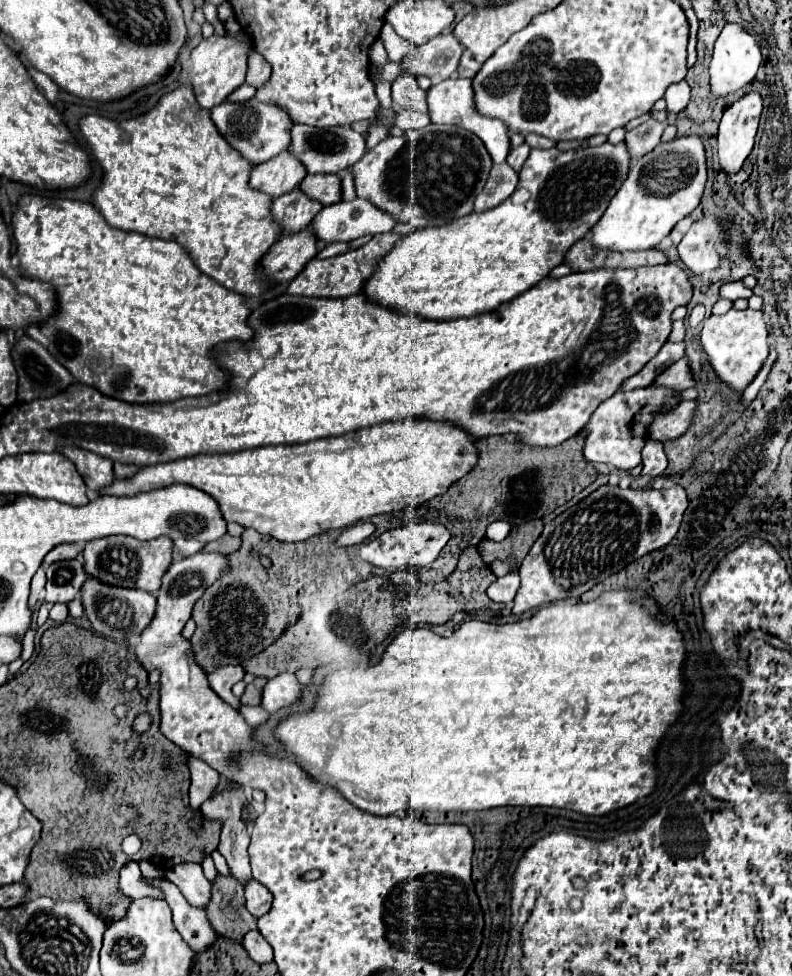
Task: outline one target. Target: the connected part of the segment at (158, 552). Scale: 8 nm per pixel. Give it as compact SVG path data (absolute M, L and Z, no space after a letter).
M125 535L101 537L101 539L93 539L85 543L83 559L85 559L83 563L85 563L87 573L101 579L103 583L157 593L161 587L161 575L171 565L171 539L159 537L151 541L139 541Z

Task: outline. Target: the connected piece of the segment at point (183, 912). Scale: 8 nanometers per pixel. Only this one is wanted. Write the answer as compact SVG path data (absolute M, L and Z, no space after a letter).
M145 879L145 883L151 883L151 887L159 889L165 897L165 901L169 903L169 909L173 913L173 923L175 929L179 931L179 935L183 937L183 941L197 951L197 947L207 947L211 945L215 939L215 931L207 921L207 915L189 905L187 899L181 895L181 891L177 889L177 885L173 885L167 879Z

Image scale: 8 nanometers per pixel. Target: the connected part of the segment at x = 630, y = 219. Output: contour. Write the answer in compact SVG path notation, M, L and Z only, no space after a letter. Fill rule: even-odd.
M677 137L669 143L661 143L649 155L635 161L629 169L627 179L619 187L617 195L609 201L603 217L591 227L591 241L595 249L609 249L609 251L645 251L655 249L675 227L677 221L687 217L701 201L703 189L707 181L707 165L705 165L705 147L699 137Z

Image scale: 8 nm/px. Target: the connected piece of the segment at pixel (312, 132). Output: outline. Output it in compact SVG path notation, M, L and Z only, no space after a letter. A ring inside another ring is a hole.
M295 123L291 127L289 153L295 155L307 169L307 173L341 173L343 169L355 165L365 153L365 137L351 129L351 125L317 129L311 125Z

